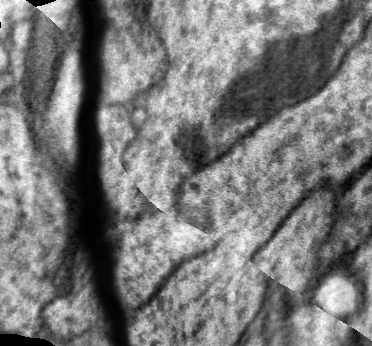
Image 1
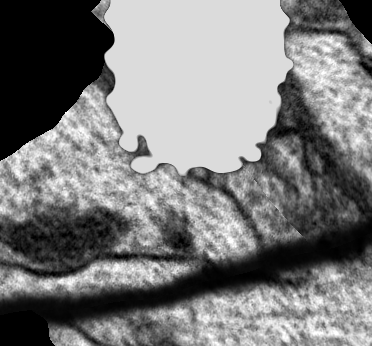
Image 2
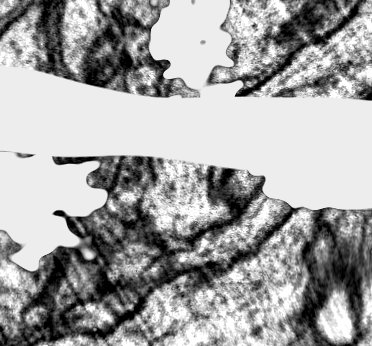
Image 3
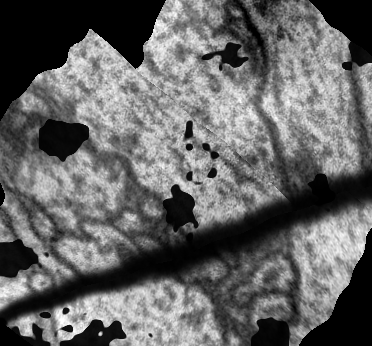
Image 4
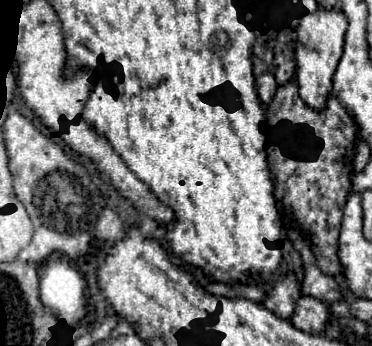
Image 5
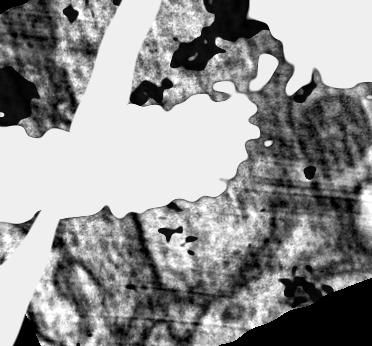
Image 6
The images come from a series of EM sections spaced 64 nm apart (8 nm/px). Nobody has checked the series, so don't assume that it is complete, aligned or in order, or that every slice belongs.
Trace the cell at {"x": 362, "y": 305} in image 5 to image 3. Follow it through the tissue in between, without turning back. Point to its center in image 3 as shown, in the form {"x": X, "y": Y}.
{"x": 36, "y": 317}

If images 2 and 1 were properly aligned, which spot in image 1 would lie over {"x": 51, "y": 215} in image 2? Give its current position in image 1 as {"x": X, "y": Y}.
{"x": 282, "y": 47}

